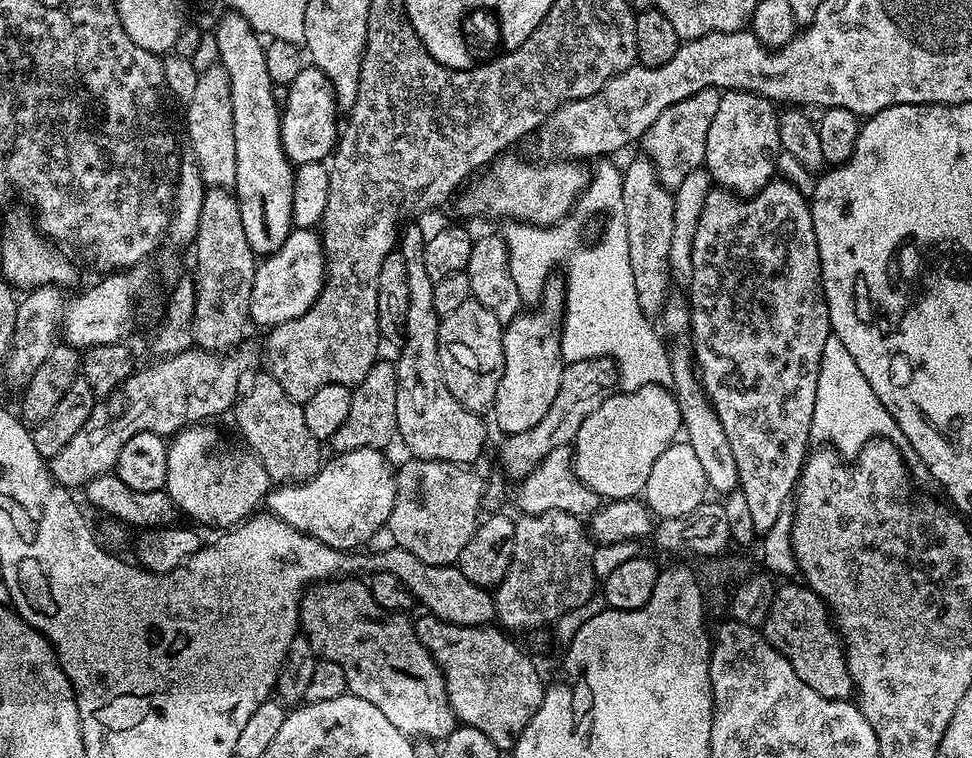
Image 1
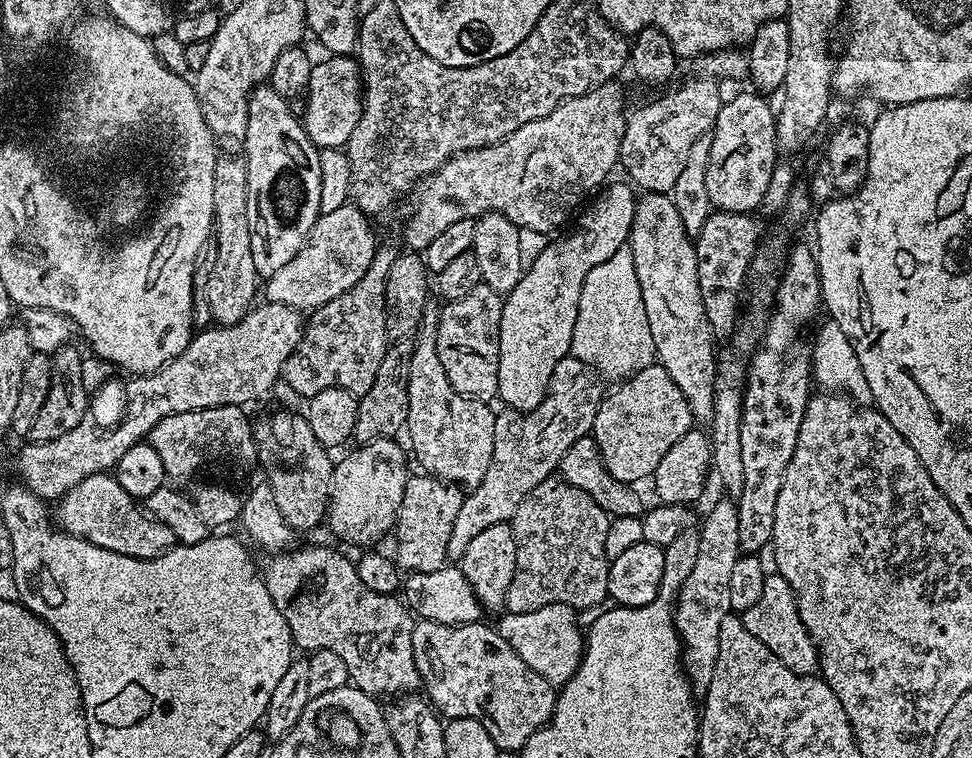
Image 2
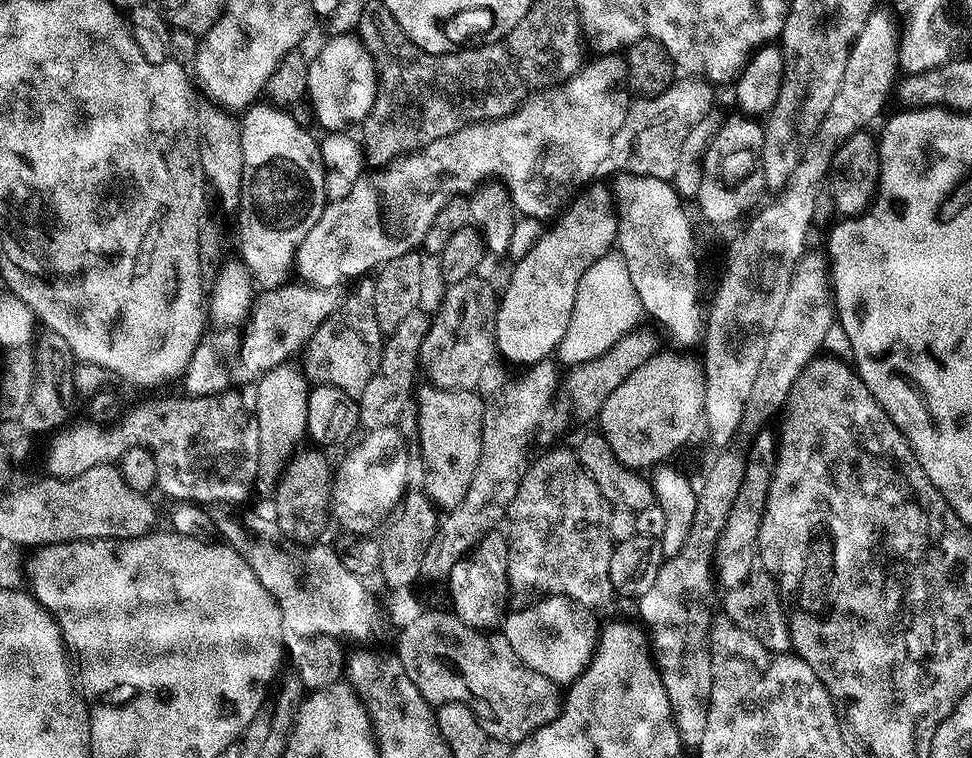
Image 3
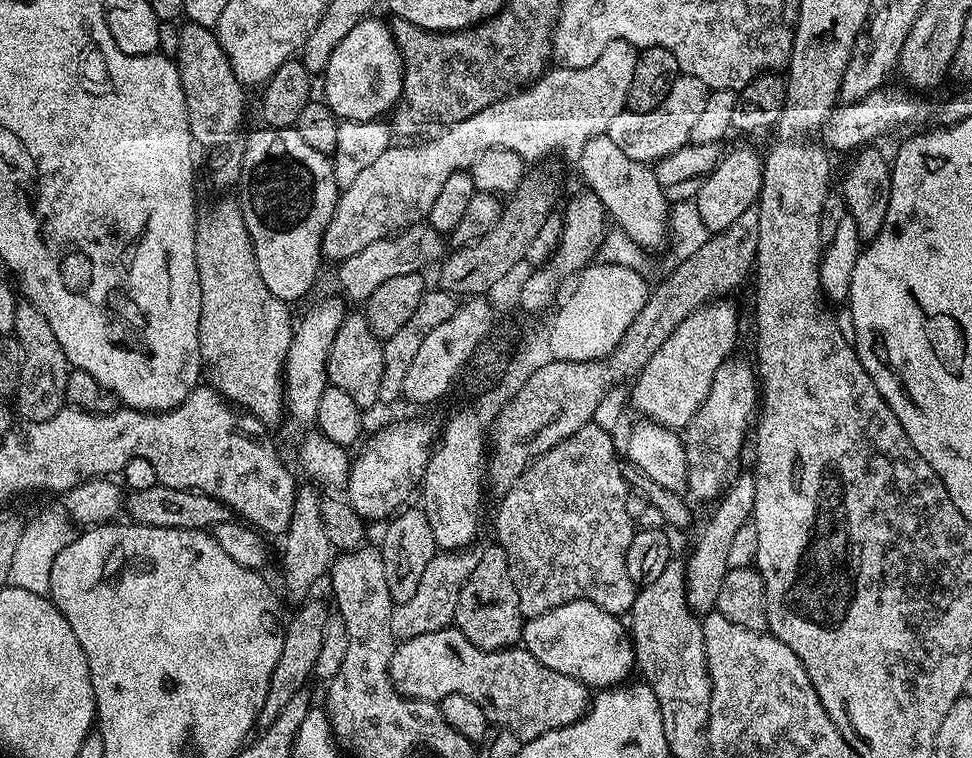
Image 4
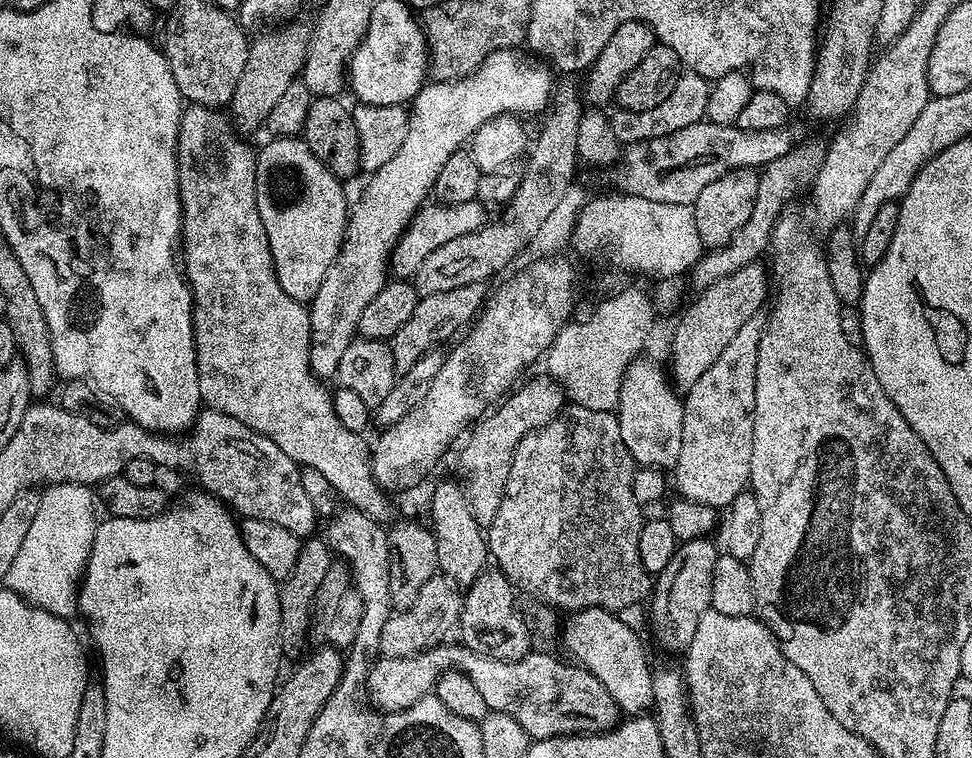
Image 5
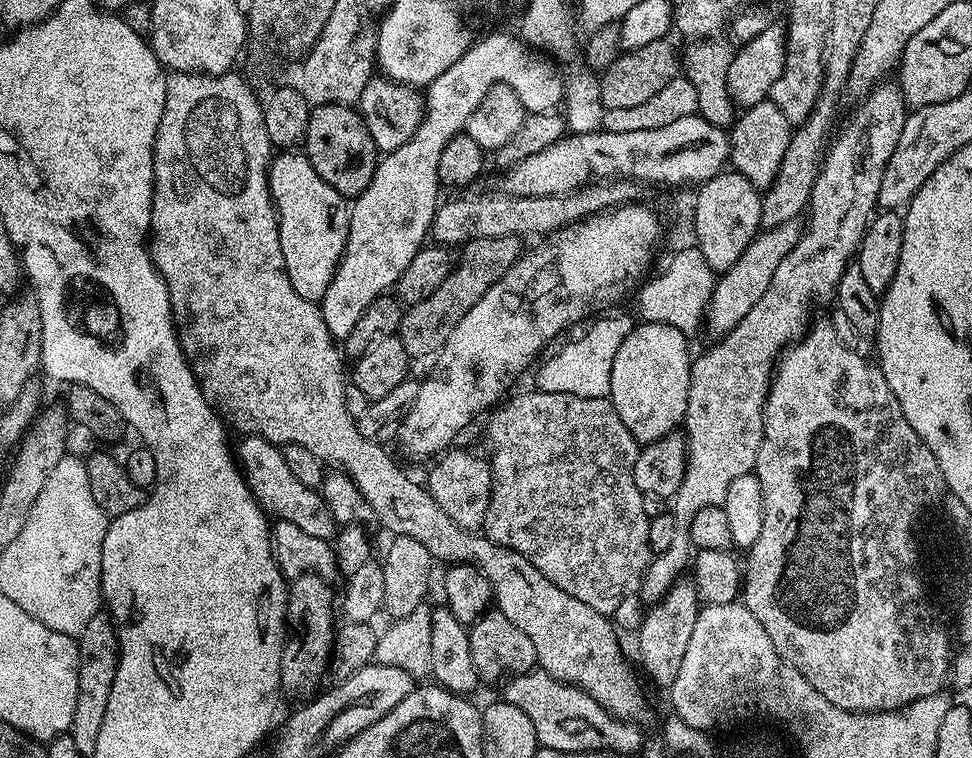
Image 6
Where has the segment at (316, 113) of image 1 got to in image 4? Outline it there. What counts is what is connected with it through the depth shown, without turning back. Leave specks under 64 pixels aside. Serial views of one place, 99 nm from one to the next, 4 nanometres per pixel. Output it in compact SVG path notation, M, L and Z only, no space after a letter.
M369 18L358 22L358 26L354 26L354 30L350 30L350 34L342 38L342 42L338 42L338 46L334 46L334 54L330 54L330 62L322 73L322 99L340 120L378 120L391 113L396 105L401 103L404 94L404 60L400 57L396 39L392 37L391 27L376 19Z

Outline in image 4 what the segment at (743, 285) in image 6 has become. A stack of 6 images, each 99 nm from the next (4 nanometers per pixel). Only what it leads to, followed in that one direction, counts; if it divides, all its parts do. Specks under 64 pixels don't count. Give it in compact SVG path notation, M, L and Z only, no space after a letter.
M724 298L709 302L694 310L682 322L678 330L662 342L654 358L631 381L632 404L640 412L645 412L653 424L661 424L673 430L683 430L698 412L698 406L706 402L714 374L729 359L732 346L736 342L736 323L740 316L736 308Z

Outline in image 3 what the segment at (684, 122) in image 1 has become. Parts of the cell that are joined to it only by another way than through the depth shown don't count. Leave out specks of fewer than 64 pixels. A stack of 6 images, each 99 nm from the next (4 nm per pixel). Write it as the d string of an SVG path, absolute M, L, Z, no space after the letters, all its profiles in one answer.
M680 78L673 82L661 96L637 99L629 107L618 134L614 134L611 163L613 165L616 163L620 172L671 181L674 170L678 170L678 154L682 154L682 142L686 142L686 134L690 134L690 130L694 130L694 126L702 122L707 112L713 111L712 91L714 91L713 85L703 78Z

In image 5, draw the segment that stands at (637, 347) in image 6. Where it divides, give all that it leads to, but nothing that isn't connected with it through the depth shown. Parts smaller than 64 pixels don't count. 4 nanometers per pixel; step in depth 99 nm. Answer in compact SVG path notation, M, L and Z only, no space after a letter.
M644 359L633 360L622 378L618 409L622 442L637 465L672 470L678 462L678 453L682 451L684 401L678 395L669 373L665 369L663 372L654 361Z

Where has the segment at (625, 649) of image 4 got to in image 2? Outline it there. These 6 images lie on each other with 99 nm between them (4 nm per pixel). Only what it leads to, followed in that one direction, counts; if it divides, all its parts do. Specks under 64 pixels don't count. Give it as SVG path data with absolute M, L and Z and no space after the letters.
M564 603L547 604L539 607L538 610L524 612L506 612L499 622L496 622L496 629L499 635L510 643L510 648L532 670L540 674L542 678L554 686L563 686L576 673L577 666L583 656L584 634L579 623L579 619L575 609Z

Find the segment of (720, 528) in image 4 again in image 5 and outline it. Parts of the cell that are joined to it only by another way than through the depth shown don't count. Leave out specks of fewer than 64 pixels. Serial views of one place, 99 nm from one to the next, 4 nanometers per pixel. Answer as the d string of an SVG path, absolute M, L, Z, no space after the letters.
M703 536L697 540L685 540L677 543L674 558L666 566L666 570L655 573L650 593L652 604L652 632L668 652L683 654L687 652L694 638L694 630L698 630L698 618L712 607L712 587L714 586L714 566L718 555L718 544L715 539Z

